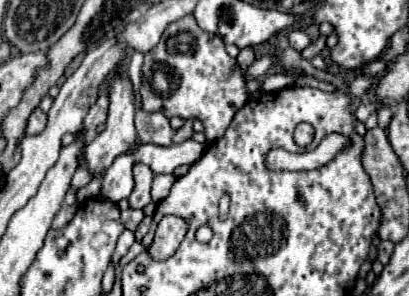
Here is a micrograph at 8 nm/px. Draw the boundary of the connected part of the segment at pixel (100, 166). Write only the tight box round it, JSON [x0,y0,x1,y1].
[85,77,137,177]

